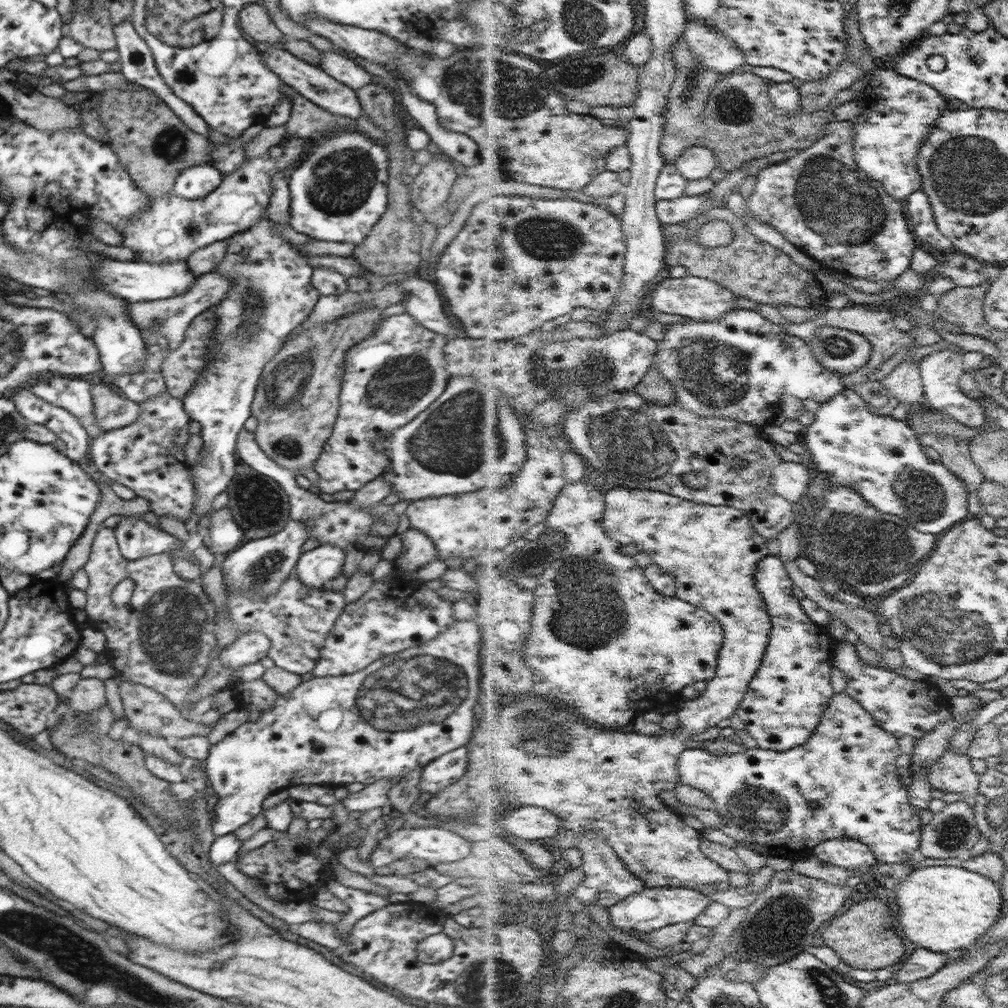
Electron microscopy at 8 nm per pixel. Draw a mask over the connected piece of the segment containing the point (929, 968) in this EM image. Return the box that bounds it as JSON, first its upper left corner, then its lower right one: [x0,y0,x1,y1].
[895,947,949,982]

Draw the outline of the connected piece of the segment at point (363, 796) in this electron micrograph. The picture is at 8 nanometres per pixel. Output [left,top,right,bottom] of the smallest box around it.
[338,780,399,812]

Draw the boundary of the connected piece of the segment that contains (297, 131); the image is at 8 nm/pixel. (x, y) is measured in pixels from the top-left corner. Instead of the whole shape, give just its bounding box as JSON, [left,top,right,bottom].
[280,84,357,137]

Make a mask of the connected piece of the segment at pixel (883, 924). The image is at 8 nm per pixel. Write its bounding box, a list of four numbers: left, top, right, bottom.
[823,900,906,970]

